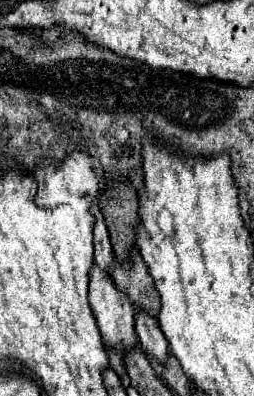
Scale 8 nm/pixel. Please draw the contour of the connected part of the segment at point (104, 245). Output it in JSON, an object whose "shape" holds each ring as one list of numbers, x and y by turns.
{"shape":[[92,206,90,212,94,214,94,262,110,272,110,264,114,260,114,252,112,252,112,244,110,244,110,236,108,236,108,230,106,230,106,224,104,224,104,218,102,218,102,212,98,206]]}

